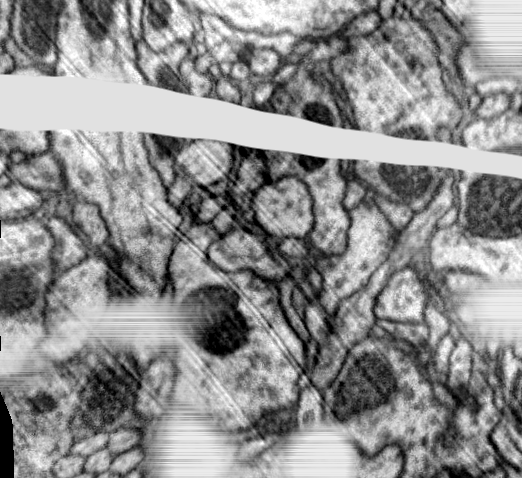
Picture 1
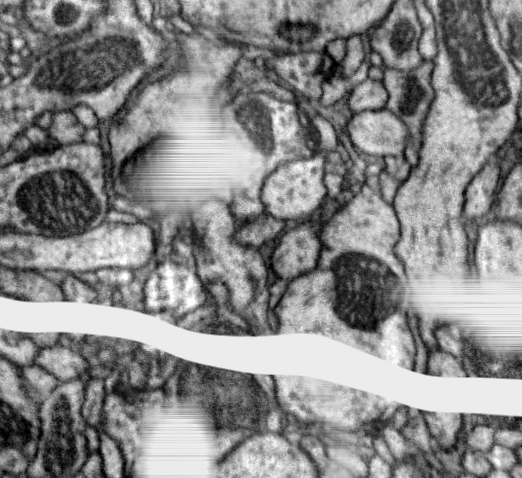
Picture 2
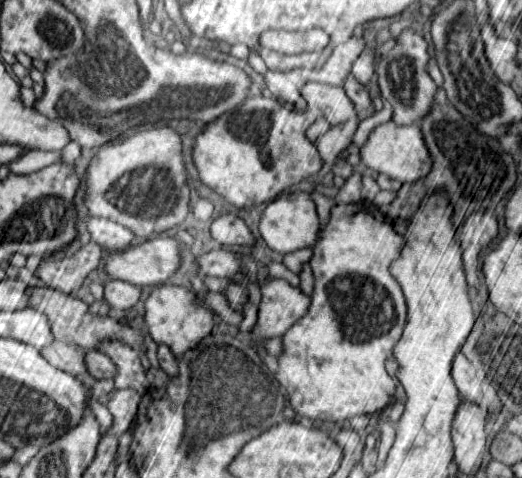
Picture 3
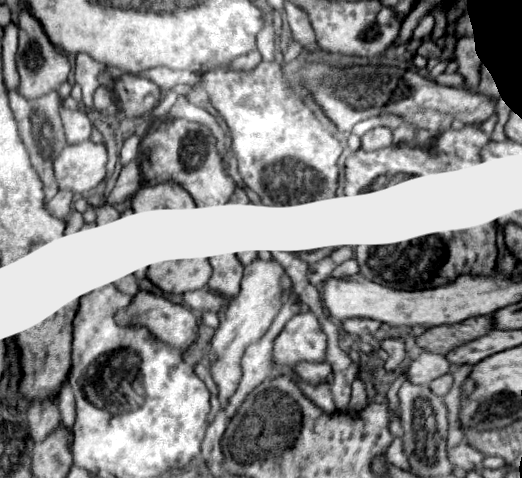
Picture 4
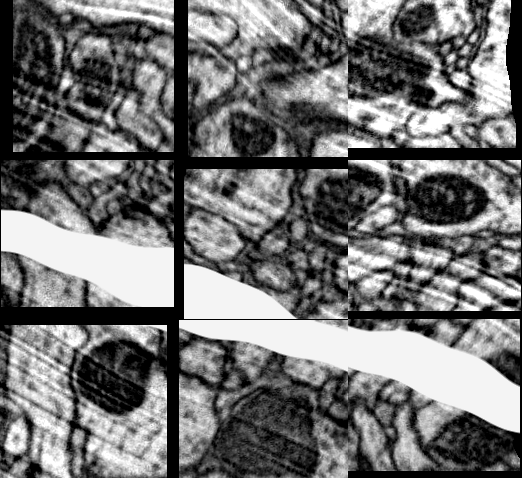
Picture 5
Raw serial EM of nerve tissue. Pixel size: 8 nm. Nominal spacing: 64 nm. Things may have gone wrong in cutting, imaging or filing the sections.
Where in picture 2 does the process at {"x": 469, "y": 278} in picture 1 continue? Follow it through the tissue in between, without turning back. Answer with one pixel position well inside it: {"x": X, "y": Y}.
{"x": 117, "y": 277}

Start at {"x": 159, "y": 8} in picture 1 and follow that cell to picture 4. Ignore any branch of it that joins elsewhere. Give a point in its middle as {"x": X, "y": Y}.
{"x": 41, "y": 66}

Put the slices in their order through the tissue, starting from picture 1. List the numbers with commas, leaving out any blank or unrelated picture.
1, 4, 2, 5, 3

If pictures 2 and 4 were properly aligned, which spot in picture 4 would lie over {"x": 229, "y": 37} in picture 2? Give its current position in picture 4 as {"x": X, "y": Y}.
{"x": 209, "y": 65}

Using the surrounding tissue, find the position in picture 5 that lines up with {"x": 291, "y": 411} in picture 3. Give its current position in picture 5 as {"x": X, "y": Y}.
{"x": 204, "y": 463}

